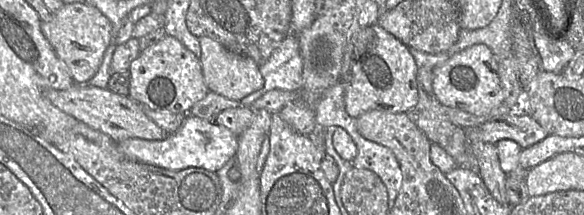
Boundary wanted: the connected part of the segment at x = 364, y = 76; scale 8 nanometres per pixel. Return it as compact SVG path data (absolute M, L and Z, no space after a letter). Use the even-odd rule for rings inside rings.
M353 21L341 72L347 113L355 119L371 110L408 113L419 100L418 70L409 48L378 23L363 28Z

